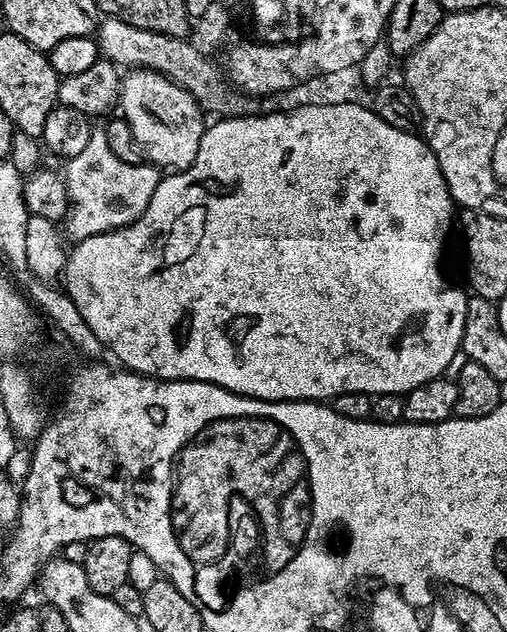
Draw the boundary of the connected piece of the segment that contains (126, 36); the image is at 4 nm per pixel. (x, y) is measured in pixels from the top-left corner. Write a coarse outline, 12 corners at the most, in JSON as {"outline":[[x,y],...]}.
{"outline":[[104,17],[94,34],[117,67],[169,77],[217,118],[255,117],[191,40]]}

